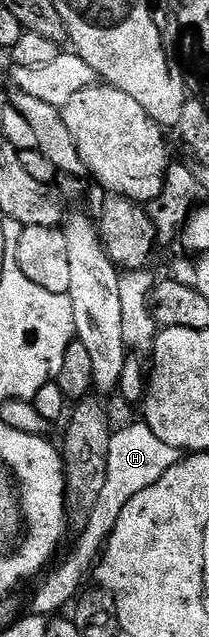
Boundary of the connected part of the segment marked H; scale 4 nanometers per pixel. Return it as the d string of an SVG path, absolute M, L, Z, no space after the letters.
M146 422L131 424L128 428L112 431L105 470L105 486L97 498L97 506L93 506L93 514L89 522L81 530L79 542L67 556L67 561L40 586L35 597L25 604L26 611L32 616L54 617L63 607L70 605L84 591L83 583L89 580L93 569L106 549L107 539L113 534L113 526L117 526L117 518L121 518L121 510L129 506L129 498L133 494L141 494L153 482L161 482L161 478L173 465L181 459L180 449L169 446L169 442L161 442L153 430L149 430Z

